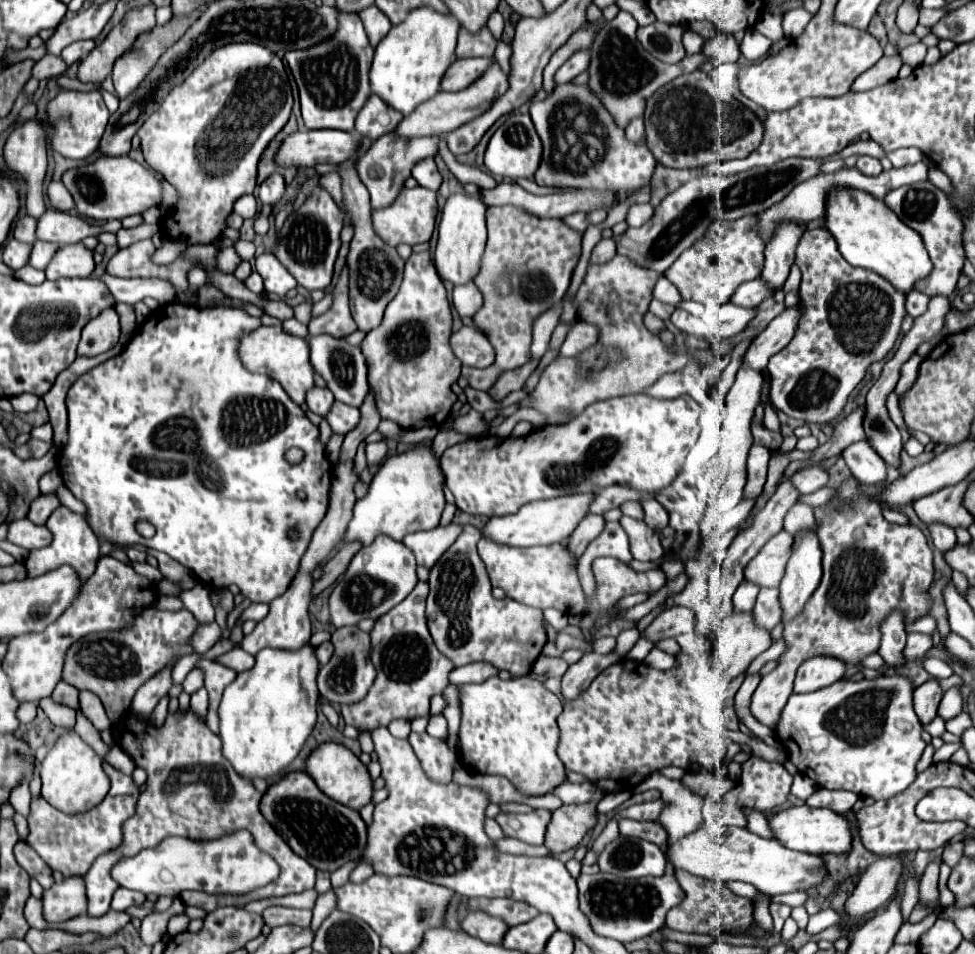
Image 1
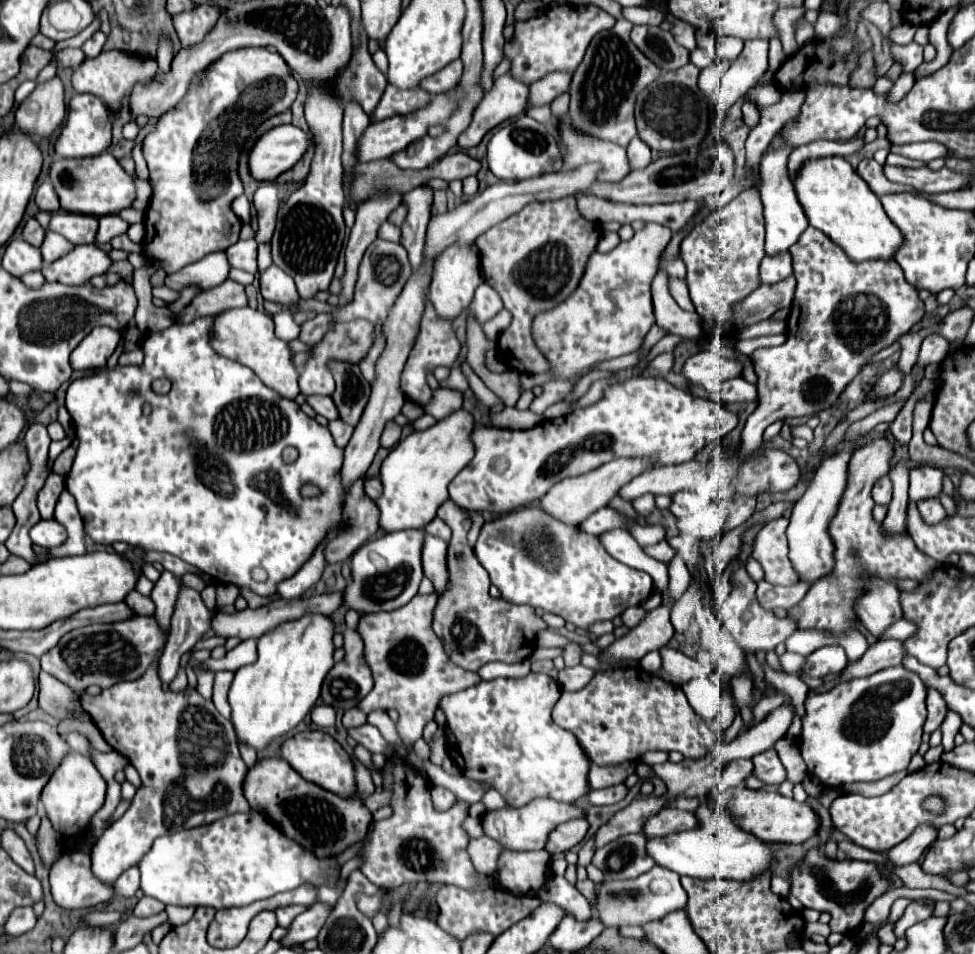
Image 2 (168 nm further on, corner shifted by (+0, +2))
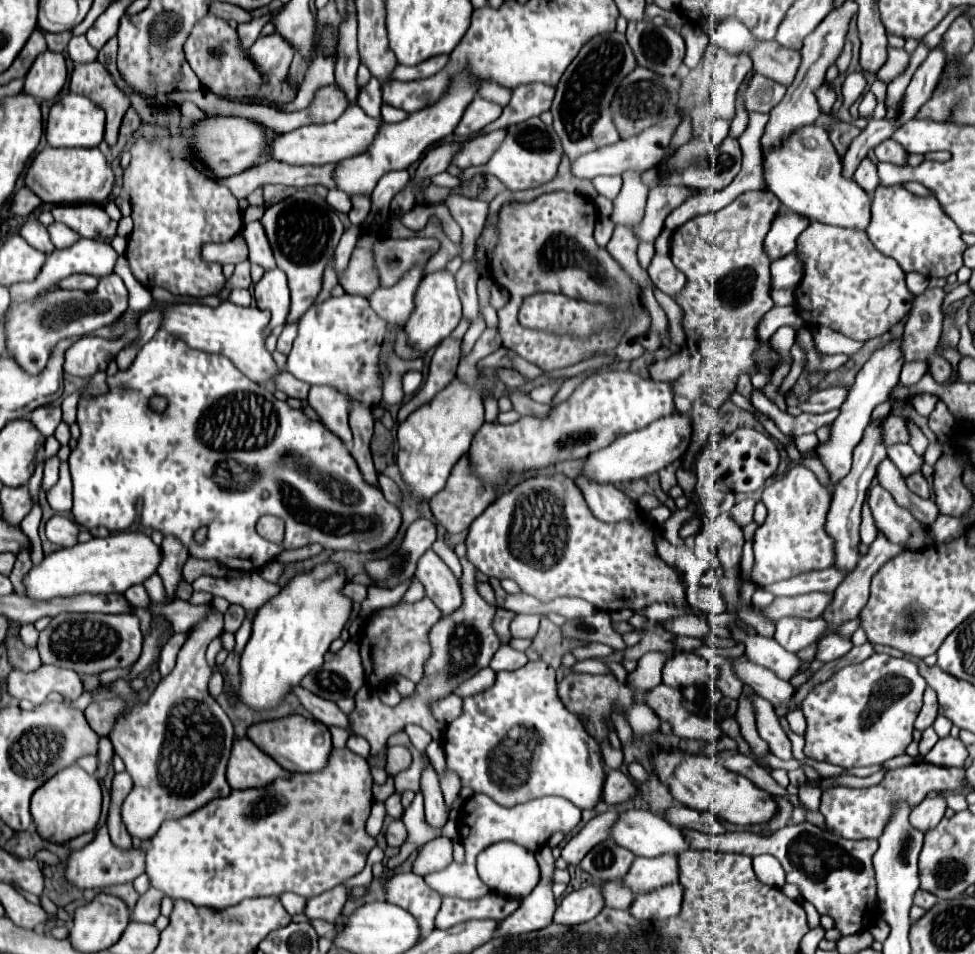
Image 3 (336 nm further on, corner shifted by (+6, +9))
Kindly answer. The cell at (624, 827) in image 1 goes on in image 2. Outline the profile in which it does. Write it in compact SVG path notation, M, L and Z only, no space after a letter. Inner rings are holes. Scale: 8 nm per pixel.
M663 807L661 811L657 811L655 815L651 815L645 821L643 835L649 837L649 839L651 837L665 837L665 835L671 835L671 833L693 829L695 825L697 825L697 819L695 819L693 813L673 809L673 807Z

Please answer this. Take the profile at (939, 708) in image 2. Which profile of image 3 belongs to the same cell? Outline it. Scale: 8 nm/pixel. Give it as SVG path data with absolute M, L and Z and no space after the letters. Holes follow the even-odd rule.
M927 688L925 696L923 696L923 708L921 708L921 712L919 712L917 720L915 720L915 728L921 730L921 732L925 728L929 728L935 722L935 718L937 718L937 708L939 708L939 704L937 704L935 692L931 688Z

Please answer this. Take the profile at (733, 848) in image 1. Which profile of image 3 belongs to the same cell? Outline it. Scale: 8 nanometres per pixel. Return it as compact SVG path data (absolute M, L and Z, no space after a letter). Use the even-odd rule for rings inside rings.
M627 808L609 830L611 840L625 846L635 856L659 856L665 852L683 854L689 850L681 830L659 818L649 810Z

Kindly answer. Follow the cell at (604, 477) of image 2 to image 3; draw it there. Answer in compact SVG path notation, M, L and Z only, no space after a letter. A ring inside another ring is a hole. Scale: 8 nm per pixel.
M675 410L673 414L669 414L669 418L659 418L659 422L649 424L645 430L625 434L613 440L613 444L609 444L607 448L597 450L597 454L591 454L581 474L597 482L611 482L611 484L631 482L631 480L655 474L663 470L667 464L681 458L689 442L691 442L691 420L689 416Z

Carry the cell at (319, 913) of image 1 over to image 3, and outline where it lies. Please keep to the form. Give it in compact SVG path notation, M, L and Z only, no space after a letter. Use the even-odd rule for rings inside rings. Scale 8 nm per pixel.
M375 801L366 822L366 830L371 836L377 836L381 832L386 815L384 802Z

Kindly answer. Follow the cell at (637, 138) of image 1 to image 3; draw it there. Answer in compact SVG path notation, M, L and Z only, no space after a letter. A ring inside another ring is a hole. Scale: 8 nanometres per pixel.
M639 172L623 174L623 188L619 196L613 200L613 212L611 212L615 224L633 228L637 226L637 222L641 222L641 214L645 212L645 200L649 190L639 176L641 176Z

